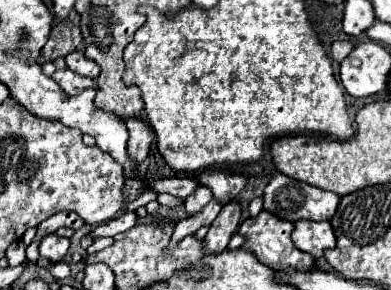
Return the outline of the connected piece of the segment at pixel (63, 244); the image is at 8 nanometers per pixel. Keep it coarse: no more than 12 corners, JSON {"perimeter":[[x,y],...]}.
{"perimeter":[[55,233],[39,243],[41,257],[59,263],[69,249],[69,239]]}

